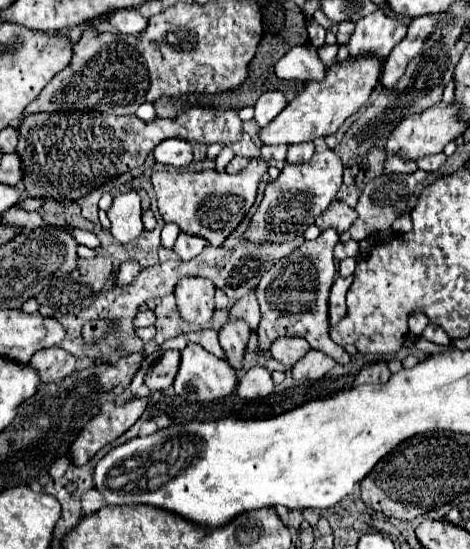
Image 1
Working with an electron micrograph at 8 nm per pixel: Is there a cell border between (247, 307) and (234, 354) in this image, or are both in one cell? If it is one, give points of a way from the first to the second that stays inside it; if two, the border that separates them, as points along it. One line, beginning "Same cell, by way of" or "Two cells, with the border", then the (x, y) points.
Two cells, with the border (230, 318), (244, 319), (252, 327), (252, 330), (254, 332)

